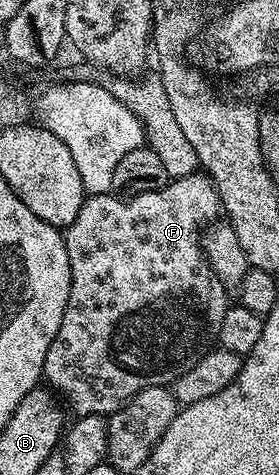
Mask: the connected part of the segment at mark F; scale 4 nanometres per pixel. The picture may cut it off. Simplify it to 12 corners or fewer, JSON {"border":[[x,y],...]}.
{"border":[[202,171],[88,196],[43,377],[79,417],[216,344]]}

